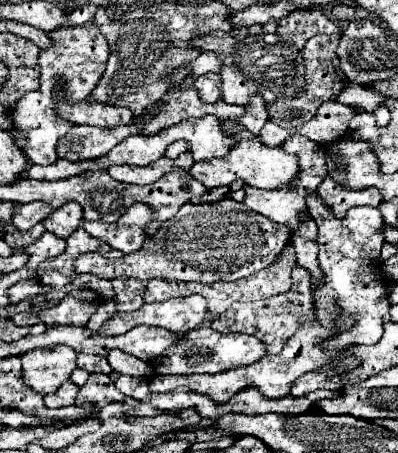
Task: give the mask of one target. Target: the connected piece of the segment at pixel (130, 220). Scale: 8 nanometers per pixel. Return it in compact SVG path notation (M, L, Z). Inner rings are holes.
M132 205L132 209L128 209L128 213L124 213L124 217L120 217L116 223L118 225L148 225L148 221L152 219L152 209L148 209L146 205Z

